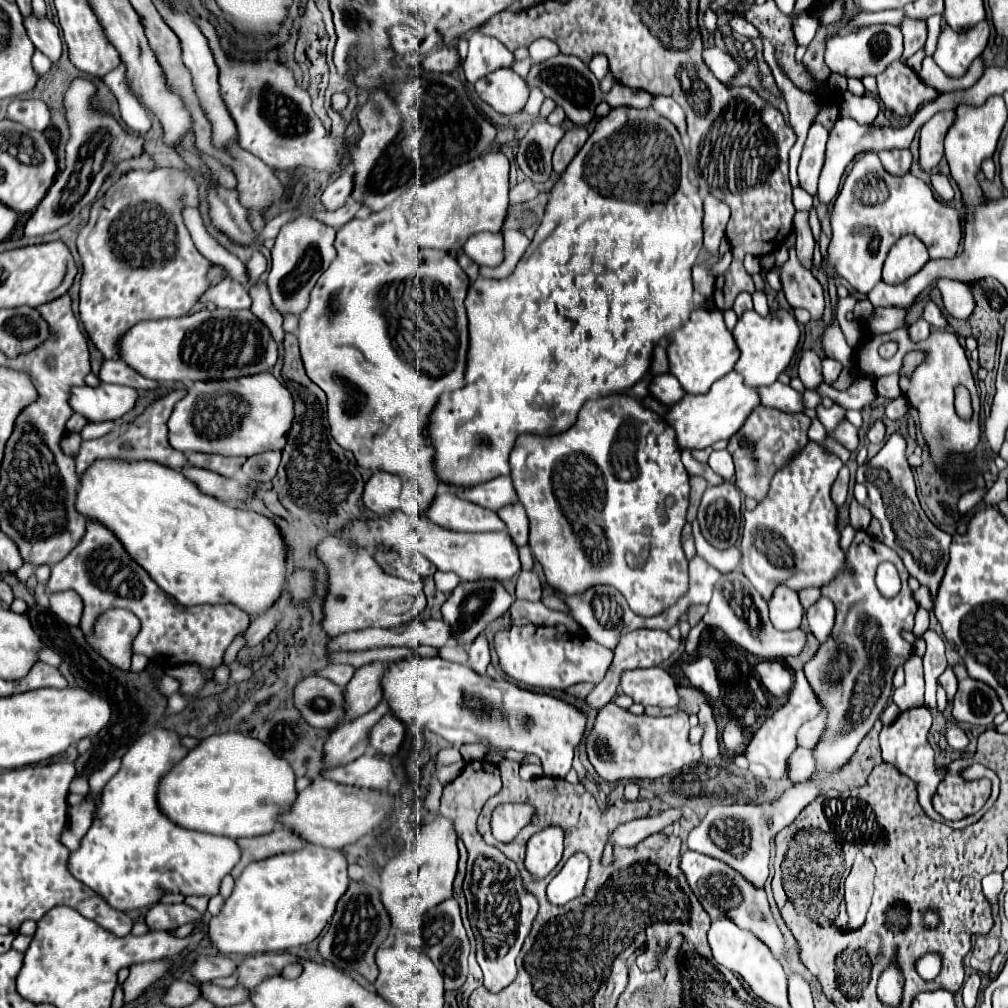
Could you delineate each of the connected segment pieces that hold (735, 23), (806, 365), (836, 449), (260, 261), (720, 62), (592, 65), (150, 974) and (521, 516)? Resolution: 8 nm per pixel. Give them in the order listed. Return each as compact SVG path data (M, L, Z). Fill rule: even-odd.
M731 17L729 19L729 25L733 31L737 31L739 35L745 36L749 39L760 37L759 30L751 23L747 22L743 17Z
M813 349L801 351L801 357L797 361L797 373L799 373L799 379L803 381L805 389L815 389L815 387L819 387L819 383L823 383L821 359Z
M827 439L827 441L823 443L823 445L825 445L827 449L831 449L833 453L837 453L837 455L841 457L841 461L843 461L844 464L846 464L847 461L849 460L851 452L845 449L843 445L839 445L837 441L833 441L833 439Z
M253 251L251 259L247 261L247 271L249 271L249 277L253 279L259 279L259 275L267 269L267 259L263 257L261 251Z
M708 47L703 51L703 59L713 75L721 83L729 83L737 73L739 65L733 61L733 57L726 50L719 47Z
M601 53L593 55L593 57L591 57L591 61L589 61L589 69L593 71L593 75L595 75L597 79L603 79L603 77L607 75L607 71L609 71L607 57L605 57L605 55L601 55Z
M157 961L157 963L139 963L133 965L129 971L129 979L123 985L125 1001L133 1001L139 997L151 983L155 983L159 977L163 977L169 969L169 961Z
M511 503L507 507L497 509L497 515L501 517L501 521L507 525L507 531L511 535L511 539L517 545L527 545L527 537L529 537L529 519L525 515L525 509L519 503Z

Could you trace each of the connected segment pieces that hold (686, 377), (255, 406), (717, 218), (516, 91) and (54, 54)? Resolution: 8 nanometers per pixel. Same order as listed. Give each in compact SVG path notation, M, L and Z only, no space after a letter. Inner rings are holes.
M695 309L689 321L677 333L673 333L673 339L667 345L667 359L669 373L679 379L685 393L691 395L707 393L709 387L717 379L727 375L737 363L737 345L733 343L731 331L723 323L723 313Z
M261 373L227 381L197 381L187 391L187 395L175 403L167 427L169 427L169 443L177 451L251 457L265 451L281 451L285 447L291 421L293 421L293 399L289 391L271 373Z
M707 195L704 197L703 210L703 248L711 254L713 262L718 262L722 257L719 246L721 239L725 237L729 207L713 195Z
M497 69L477 79L475 91L485 103L503 115L519 113L529 97L527 83L511 69Z
M33 15L25 19L25 29L33 45L51 59L51 63L57 63L63 51L63 41L59 37L59 29L49 19L35 19Z

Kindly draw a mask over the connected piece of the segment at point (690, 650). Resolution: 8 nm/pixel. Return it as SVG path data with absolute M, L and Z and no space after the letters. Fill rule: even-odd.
M700 621L695 627L691 628L688 636L687 643L684 644L684 650L687 654L692 656L698 647L700 635L702 631L706 628L703 621Z

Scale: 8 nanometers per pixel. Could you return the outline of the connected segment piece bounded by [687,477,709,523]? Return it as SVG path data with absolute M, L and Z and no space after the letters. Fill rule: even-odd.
M691 477L689 479L691 483L691 495L689 495L689 509L687 509L687 521L691 523L697 515L697 507L699 507L699 501L701 501L701 495L703 491L709 487L709 483L703 479L703 477Z

